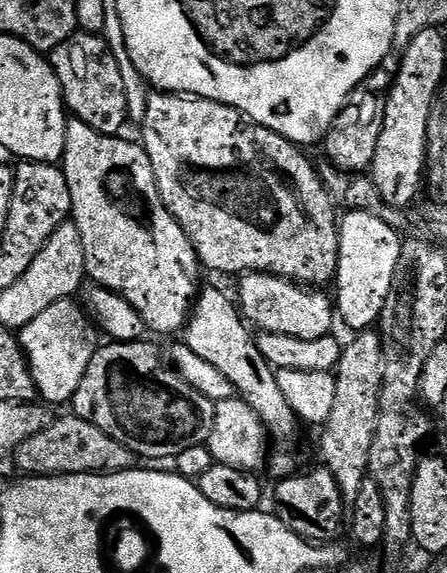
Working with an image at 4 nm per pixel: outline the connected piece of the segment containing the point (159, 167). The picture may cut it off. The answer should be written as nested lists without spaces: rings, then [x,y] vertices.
[[[151,92],[147,96],[147,108],[141,123],[143,138],[141,145],[149,156],[149,164],[153,164],[153,176],[157,188],[161,192],[161,200],[165,200],[165,208],[181,224],[185,236],[193,244],[200,263],[219,274],[242,275],[244,272],[256,274],[275,274],[278,278],[288,278],[290,282],[300,283],[308,288],[323,288],[323,285],[334,283],[335,273],[339,267],[339,224],[340,219],[335,218],[336,203],[327,191],[327,185],[319,176],[316,163],[306,158],[304,151],[296,143],[282,138],[264,126],[256,126],[244,118],[232,106],[220,102],[211,102],[208,98],[196,98],[182,94],[168,94],[166,92]]]

